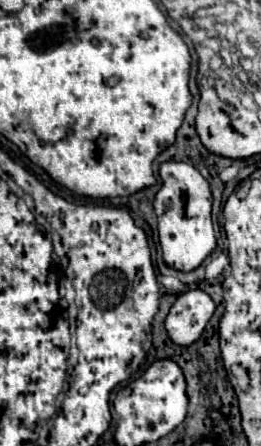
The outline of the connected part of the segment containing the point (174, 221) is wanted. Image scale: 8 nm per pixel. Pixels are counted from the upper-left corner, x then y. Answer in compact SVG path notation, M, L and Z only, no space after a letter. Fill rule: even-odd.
M164 162L160 166L162 188L156 194L154 210L158 214L158 234L164 250L164 262L176 270L190 272L198 268L216 248L216 234L212 226L212 192L206 178L186 162Z

